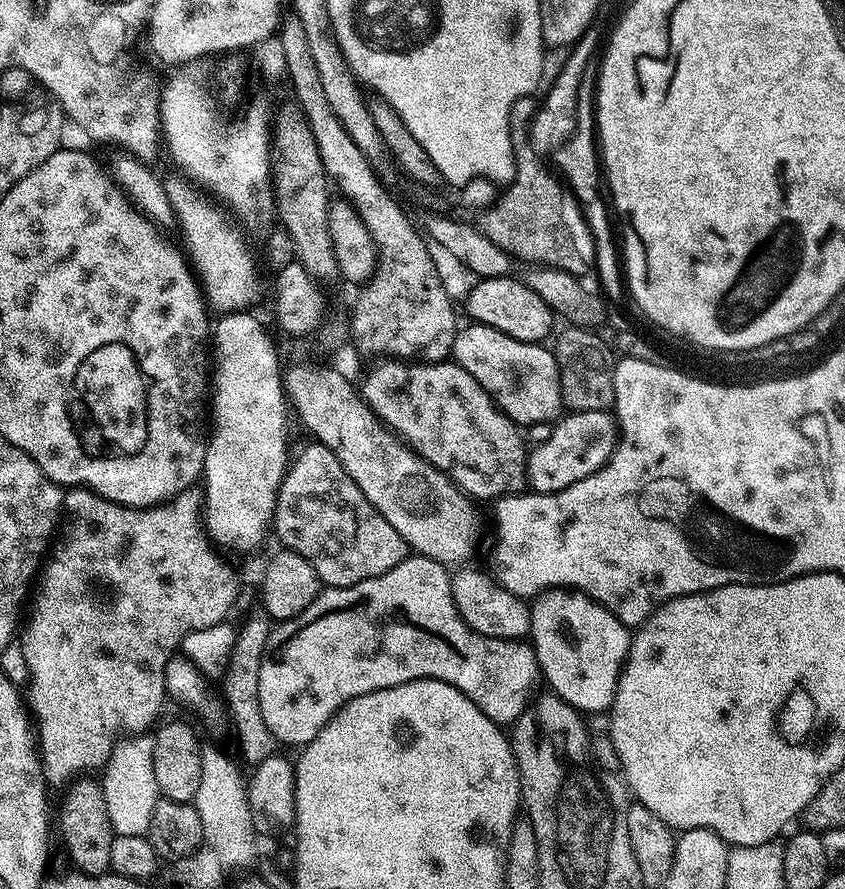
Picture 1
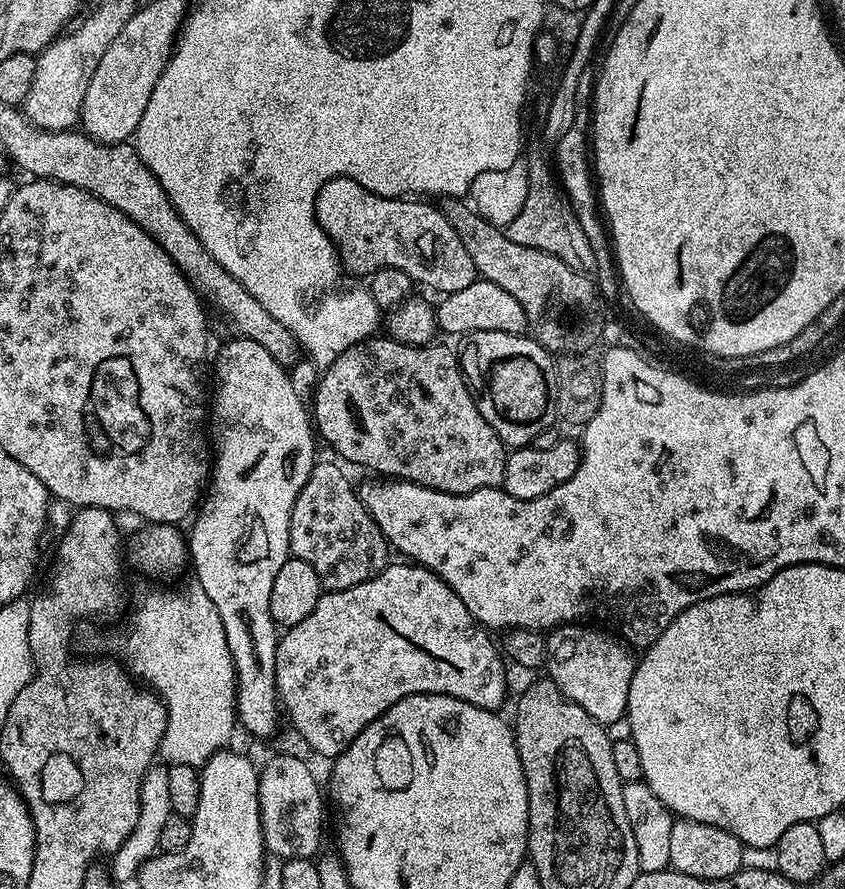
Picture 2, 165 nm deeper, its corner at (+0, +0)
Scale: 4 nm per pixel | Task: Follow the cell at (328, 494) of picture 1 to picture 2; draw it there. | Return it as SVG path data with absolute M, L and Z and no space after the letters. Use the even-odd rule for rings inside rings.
M320 462L313 467L306 486L302 486L294 502L288 546L295 559L314 566L314 574L318 574L325 589L341 592L383 570L390 560L390 545L362 506L354 484L352 488L347 474L336 464Z

